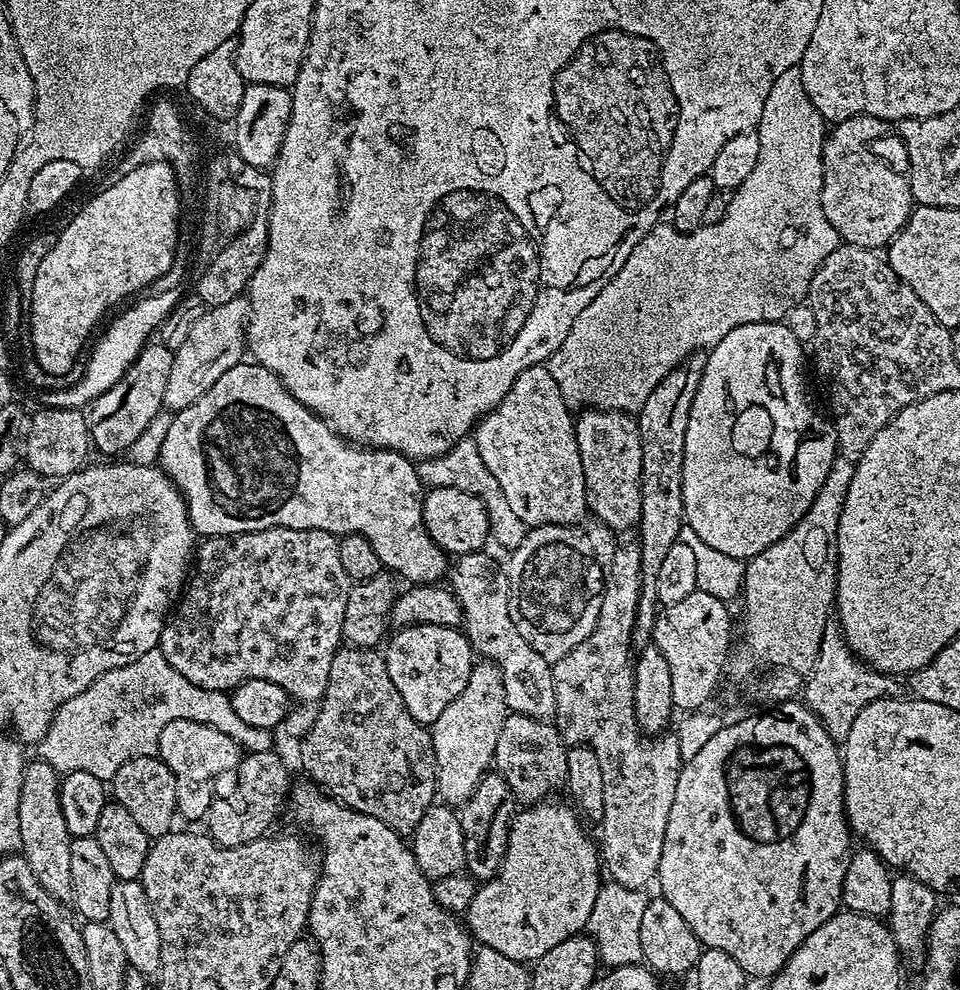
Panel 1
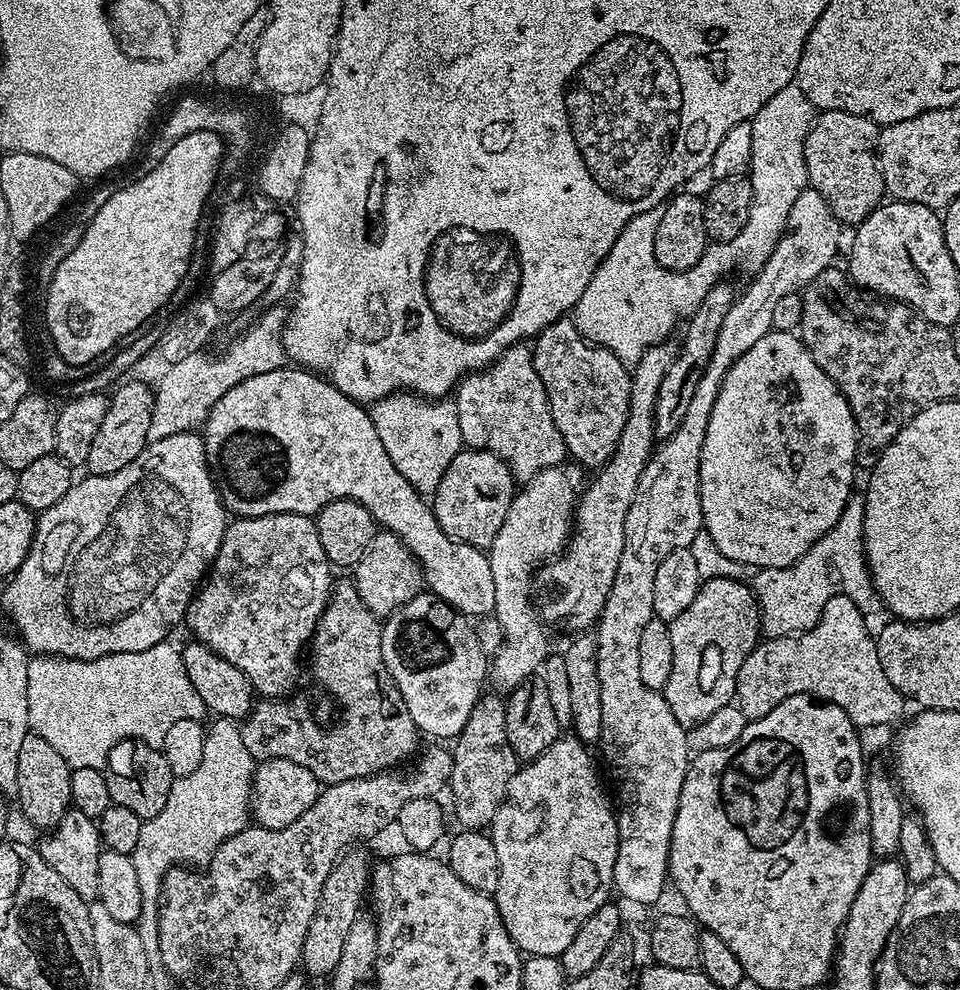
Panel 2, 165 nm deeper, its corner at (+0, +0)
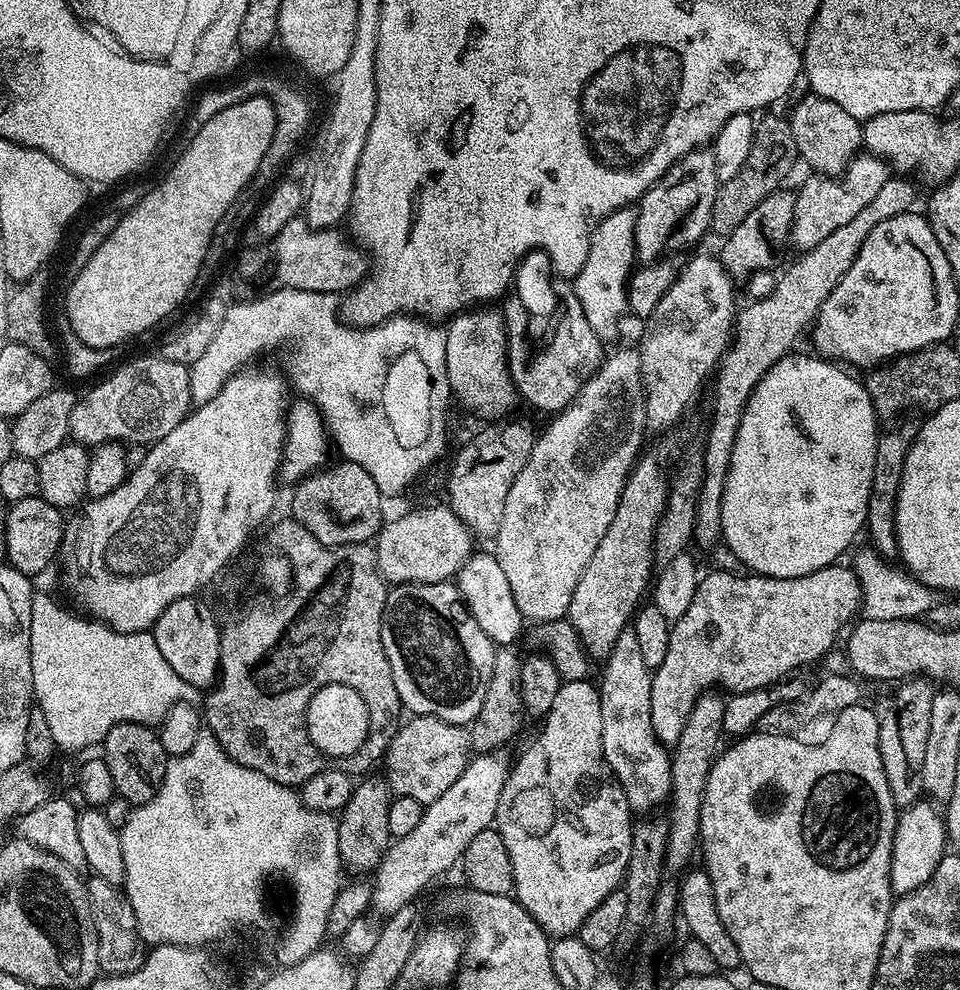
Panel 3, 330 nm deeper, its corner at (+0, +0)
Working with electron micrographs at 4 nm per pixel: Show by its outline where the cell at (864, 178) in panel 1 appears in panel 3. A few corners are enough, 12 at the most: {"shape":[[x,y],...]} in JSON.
{"shape":[[808,92],[786,119],[799,159],[839,177],[864,130],[836,102]]}

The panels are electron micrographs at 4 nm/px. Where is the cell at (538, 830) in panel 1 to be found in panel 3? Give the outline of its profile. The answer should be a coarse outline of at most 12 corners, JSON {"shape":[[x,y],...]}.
{"shape":[[563,681],[494,827],[549,937],[624,883],[634,813]]}

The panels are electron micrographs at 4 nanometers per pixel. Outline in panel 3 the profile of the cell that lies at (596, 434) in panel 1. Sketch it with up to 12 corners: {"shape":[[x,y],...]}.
{"shape":[[556,283],[556,332],[505,319],[519,397],[555,414],[603,364],[575,285]]}

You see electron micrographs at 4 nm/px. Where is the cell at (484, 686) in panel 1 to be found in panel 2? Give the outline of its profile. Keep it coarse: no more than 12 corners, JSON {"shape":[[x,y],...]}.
{"shape":[[556,464],[513,495],[486,550],[507,694],[548,656],[531,591],[572,535],[582,472]]}

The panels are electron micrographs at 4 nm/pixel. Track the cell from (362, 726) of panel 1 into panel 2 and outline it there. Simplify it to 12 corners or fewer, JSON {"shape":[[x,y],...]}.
{"shape":[[337,579],[310,641],[338,715],[261,699],[253,761],[324,786],[403,765],[422,736],[382,658],[381,617]]}

